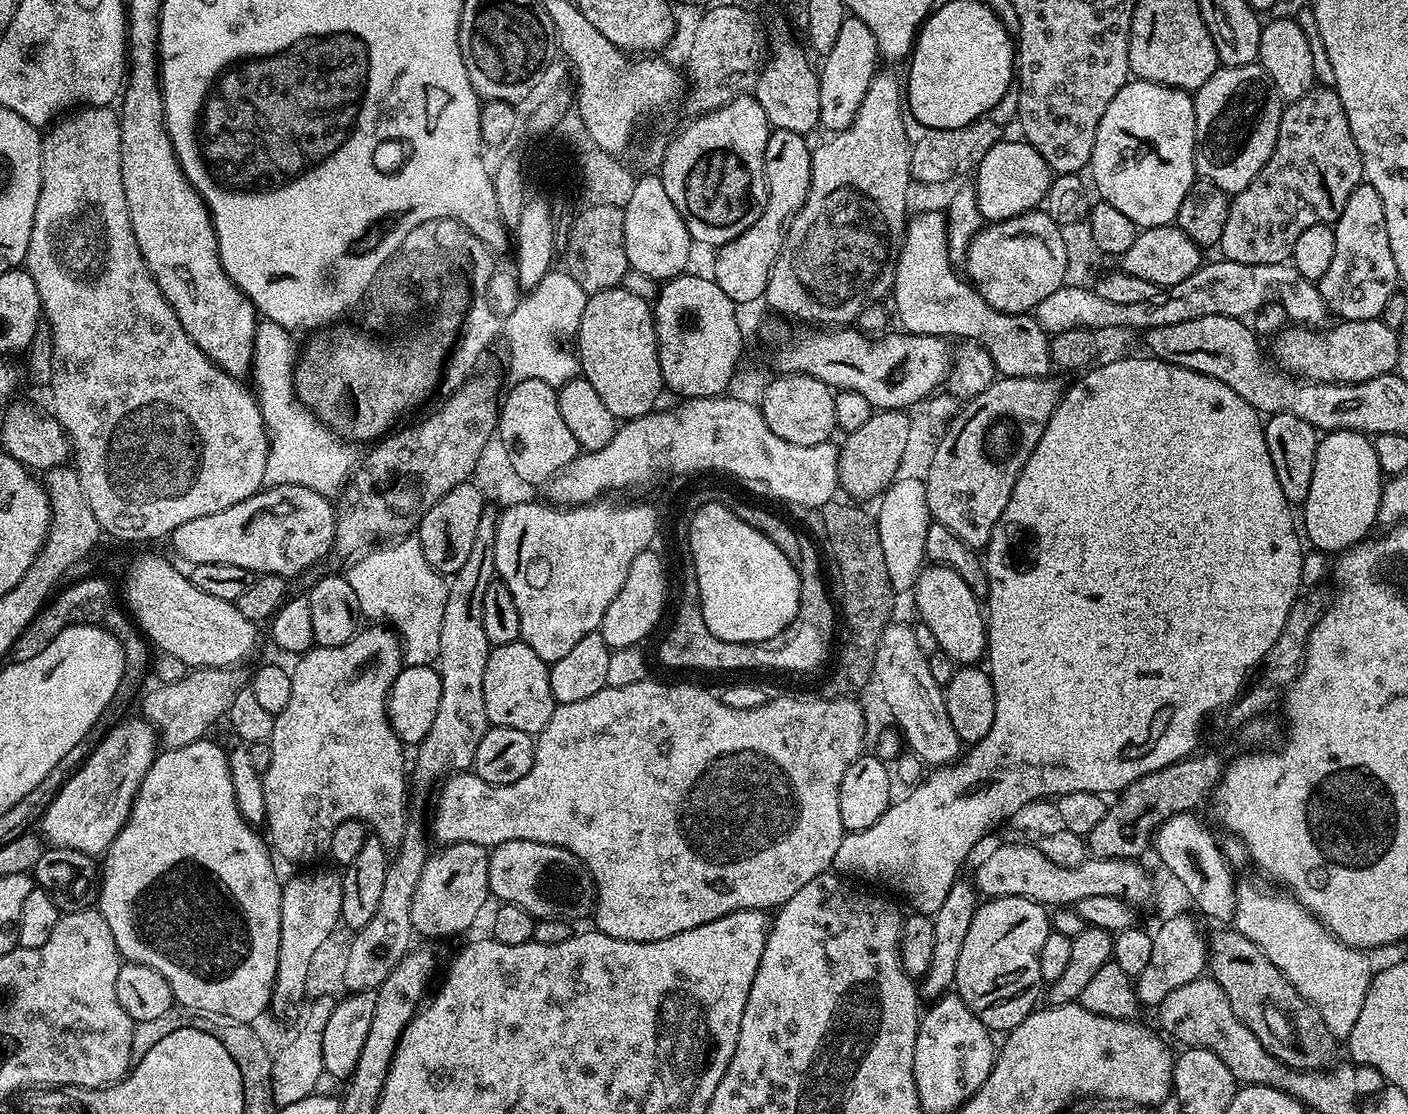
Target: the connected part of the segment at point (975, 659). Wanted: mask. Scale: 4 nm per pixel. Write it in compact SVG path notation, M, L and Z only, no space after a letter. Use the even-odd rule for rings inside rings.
M941 564L925 567L917 577L916 585L910 596L911 599L916 599L916 610L920 614L919 621L930 630L930 634L934 634L939 651L946 653L960 666L976 666L985 659L988 651L988 625L981 597L976 596L974 590L970 590L970 586L966 586L966 582L962 582L962 578L954 574L954 570Z

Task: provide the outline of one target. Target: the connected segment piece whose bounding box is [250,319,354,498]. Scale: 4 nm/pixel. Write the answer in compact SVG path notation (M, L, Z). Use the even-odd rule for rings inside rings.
M266 319L259 321L250 380L256 383L254 395L260 402L264 429L268 431L264 488L293 484L307 486L318 494L336 498L354 471L352 452L347 448L349 445L327 424L321 422L316 413L297 395L294 387L296 344L292 340L295 340L293 333L278 326L276 322Z

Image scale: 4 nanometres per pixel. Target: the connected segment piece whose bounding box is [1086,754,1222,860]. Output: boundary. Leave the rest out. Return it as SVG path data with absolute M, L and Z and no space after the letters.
M1193 754L1162 770L1138 778L1109 803L1098 826L1086 837L1086 848L1101 860L1136 860L1153 843L1160 824L1179 812L1191 813L1222 779L1222 763L1216 756Z

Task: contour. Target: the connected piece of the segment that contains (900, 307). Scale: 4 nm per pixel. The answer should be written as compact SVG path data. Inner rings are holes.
M921 211L906 226L904 243L896 262L895 282L890 293L894 314L909 335L956 336L980 344L990 354L1003 377L1048 376L1053 369L1049 335L1035 317L994 310L969 281L954 272L949 254L947 219L941 211Z

